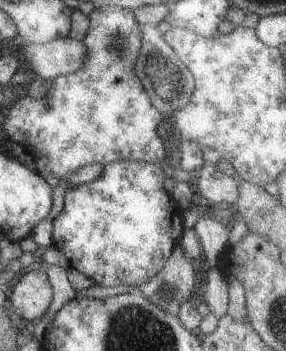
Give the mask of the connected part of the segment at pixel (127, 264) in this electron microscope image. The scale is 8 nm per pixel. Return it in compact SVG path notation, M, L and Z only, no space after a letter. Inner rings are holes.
M122 160L103 166L102 173L99 178L77 185L72 188L68 188L65 191L65 204L62 212L53 219L52 228L52 241L53 246L56 247L69 261L70 267L83 273L88 279L95 281L96 284L104 287L114 287L115 285L130 285L139 286L147 281L150 281L160 270L161 267L166 263L166 260L171 256L173 249L180 243L182 233L185 229L184 218L182 208L179 203L166 192L164 188L164 180L166 174L162 170L160 164L139 162L134 160Z

